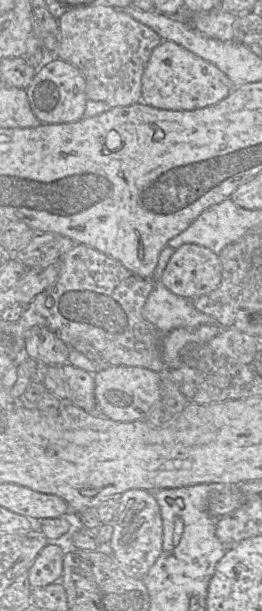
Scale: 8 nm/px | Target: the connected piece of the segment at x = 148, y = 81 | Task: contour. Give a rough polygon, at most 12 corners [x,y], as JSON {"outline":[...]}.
{"outline":[[175,42],[153,49],[141,102],[197,110],[233,88],[214,64]]}

